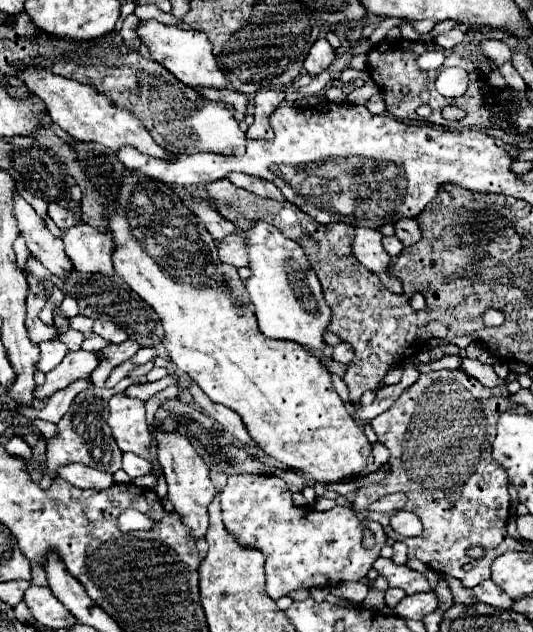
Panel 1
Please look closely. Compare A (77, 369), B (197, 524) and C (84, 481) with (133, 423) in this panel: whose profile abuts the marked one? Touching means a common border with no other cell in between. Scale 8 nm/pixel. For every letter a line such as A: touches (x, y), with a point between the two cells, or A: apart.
A: apart
B: touches (151, 434)
C: apart

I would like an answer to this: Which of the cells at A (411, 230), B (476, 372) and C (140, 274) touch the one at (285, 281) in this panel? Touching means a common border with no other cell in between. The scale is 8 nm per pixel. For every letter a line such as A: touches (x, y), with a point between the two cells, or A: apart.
A: apart
B: apart
C: touches (258, 325)

